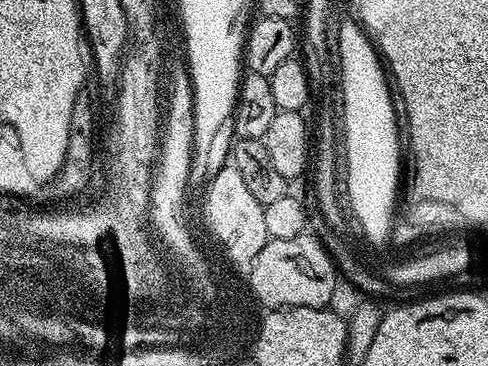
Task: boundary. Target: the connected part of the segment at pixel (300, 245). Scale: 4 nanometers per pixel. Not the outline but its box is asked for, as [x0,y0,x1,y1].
[249,234,338,310]

